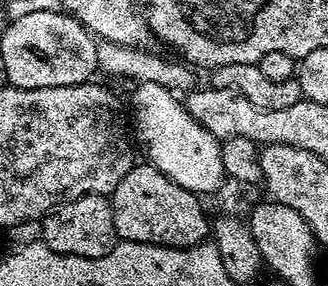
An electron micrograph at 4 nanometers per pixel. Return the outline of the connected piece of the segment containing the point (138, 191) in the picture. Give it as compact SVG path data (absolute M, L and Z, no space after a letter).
M150 162L136 163L134 168L121 178L121 182L110 193L115 235L120 241L132 240L142 244L170 244L190 246L206 241L209 236L207 216L198 195L185 186L177 186L165 173Z

